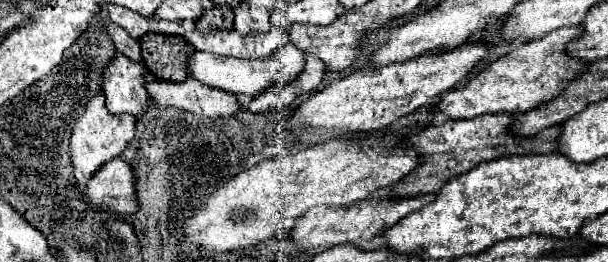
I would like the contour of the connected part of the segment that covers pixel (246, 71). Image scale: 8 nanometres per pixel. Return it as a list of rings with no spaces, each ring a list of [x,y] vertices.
[[[288,42],[284,48],[278,48],[278,52],[274,52],[270,58],[266,60],[238,60],[238,58],[224,58],[224,56],[216,56],[210,52],[194,52],[190,56],[190,76],[200,80],[202,84],[226,90],[230,94],[246,94],[246,96],[260,96],[264,94],[264,90],[268,90],[270,86],[278,86],[278,88],[286,88],[288,84],[292,84],[300,72],[304,70],[306,60],[302,58],[302,50],[298,50],[292,42]]]

